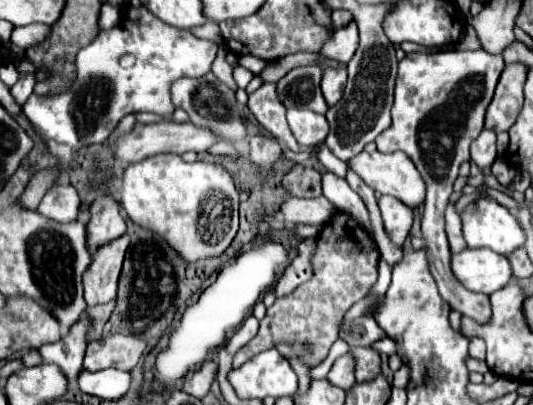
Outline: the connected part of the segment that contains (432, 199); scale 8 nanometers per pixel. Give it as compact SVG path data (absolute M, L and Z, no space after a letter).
M484 49L408 53L398 65L398 79L392 105L392 125L376 137L380 153L404 151L426 183L426 205L422 213L422 239L430 273L444 301L454 311L486 323L492 315L490 299L484 293L464 289L450 269L450 247L444 231L444 211L458 177L458 167L470 159L470 143L484 127L484 113L492 101L504 59Z

